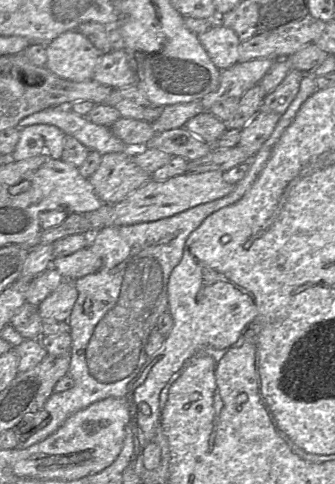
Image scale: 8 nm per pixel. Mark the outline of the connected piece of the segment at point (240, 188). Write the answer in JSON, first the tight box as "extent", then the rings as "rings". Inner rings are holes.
{"extent":[19,74,317,449],"rings":[[[303,74],[298,94],[286,111],[280,116],[270,137],[263,143],[258,152],[254,156],[250,156],[246,161],[250,167],[245,177],[234,185],[232,192],[228,195],[157,221],[125,226],[109,226],[90,234],[89,246],[91,250],[101,258],[102,266],[97,272],[72,281],[78,292],[78,297],[67,320],[70,326],[70,336],[72,340],[68,374],[74,380],[75,385],[67,391],[53,392],[51,394],[44,405],[44,409],[49,413],[49,423],[36,431],[25,442],[20,443],[19,449],[28,448],[43,441],[56,432],[70,416],[97,401],[109,397],[127,398],[132,385],[144,368],[147,357],[146,344],[148,337],[152,330],[156,329],[158,318],[163,313],[169,312],[167,284],[172,270],[182,258],[187,237],[210,214],[237,202],[245,195],[257,180],[274,146],[277,144],[285,129],[294,120],[301,105],[317,90],[314,78]],[[85,300],[90,300],[91,302],[92,311],[90,314],[86,314],[84,311]]]}

